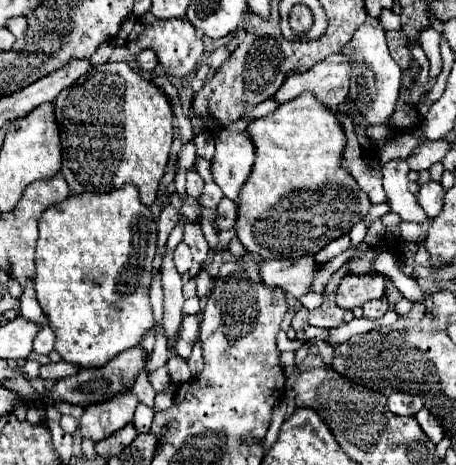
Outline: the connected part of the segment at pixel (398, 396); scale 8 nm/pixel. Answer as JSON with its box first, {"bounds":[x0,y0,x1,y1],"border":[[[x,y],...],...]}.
{"bounds":[388,392,422,416],"border":[[[394,392],[392,396],[388,396],[388,408],[398,416],[414,416],[422,408],[422,400],[418,396]]]}

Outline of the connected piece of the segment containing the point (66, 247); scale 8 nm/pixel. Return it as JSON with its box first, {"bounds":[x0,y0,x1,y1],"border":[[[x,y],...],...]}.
{"bounds":[34,184,156,368],"border":[[[126,184],[110,194],[78,194],[50,206],[40,216],[40,236],[36,244],[34,288],[38,302],[56,334],[54,350],[64,362],[80,368],[98,368],[114,354],[142,342],[154,324],[150,304],[152,262],[156,252],[156,222],[148,206],[138,200],[138,188]]]}

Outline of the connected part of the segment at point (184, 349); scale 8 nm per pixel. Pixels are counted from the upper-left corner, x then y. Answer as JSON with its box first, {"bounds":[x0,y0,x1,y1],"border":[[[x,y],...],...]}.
{"bounds":[174,314,200,358],"border":[[[198,314],[184,316],[182,328],[180,328],[180,336],[178,336],[178,342],[174,346],[174,352],[178,356],[182,356],[182,358],[190,356],[190,350],[192,350],[194,342],[198,340],[198,330],[200,330],[200,318],[198,318]]]}

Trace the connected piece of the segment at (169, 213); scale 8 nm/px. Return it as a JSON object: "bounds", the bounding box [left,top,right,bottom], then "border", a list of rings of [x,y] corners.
{"bounds":[158,204,178,252],"border":[[[166,204],[162,214],[158,216],[158,252],[162,252],[162,248],[166,244],[166,238],[168,238],[170,230],[174,228],[176,220],[178,220],[178,216],[176,216],[174,208],[170,204]]]}

